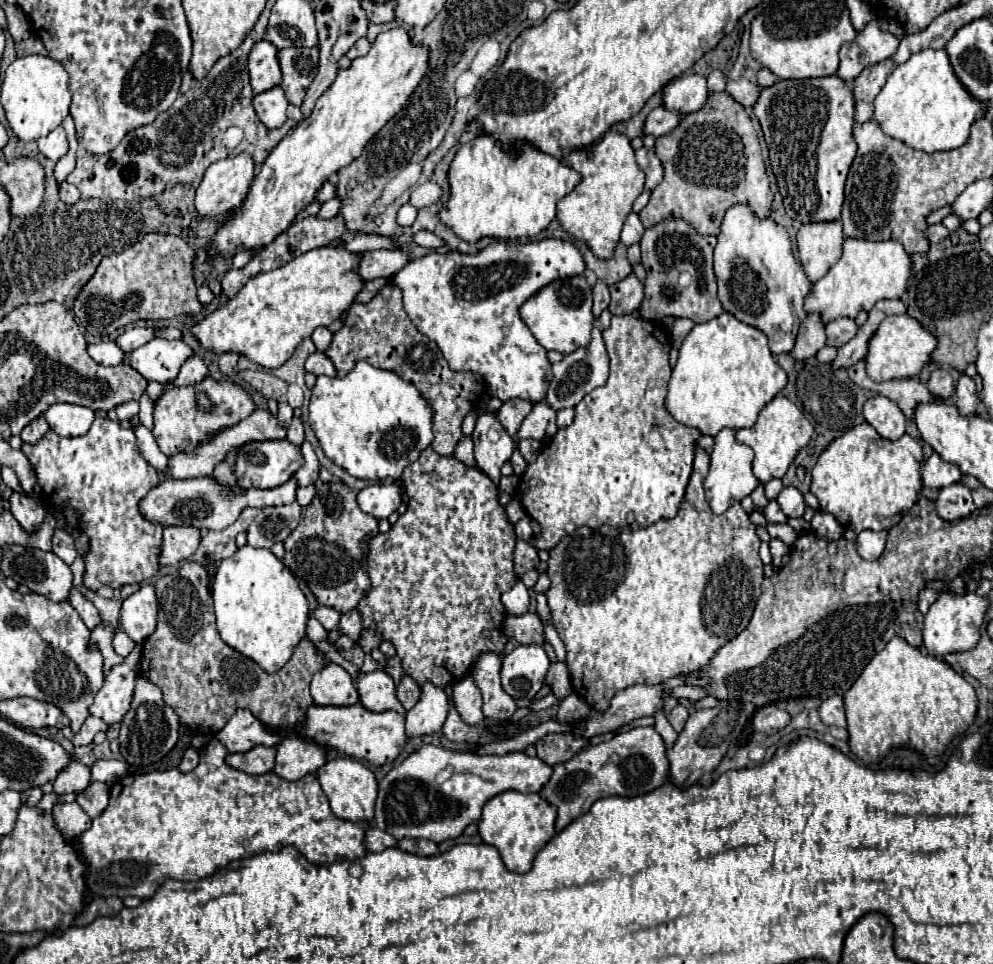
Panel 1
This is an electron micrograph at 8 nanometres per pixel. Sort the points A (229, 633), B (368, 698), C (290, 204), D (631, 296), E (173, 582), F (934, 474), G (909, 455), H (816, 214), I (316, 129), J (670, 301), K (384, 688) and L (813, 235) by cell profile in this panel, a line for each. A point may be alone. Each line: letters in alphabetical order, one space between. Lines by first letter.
A
B K
C I
D
E
F
G
H
J
L

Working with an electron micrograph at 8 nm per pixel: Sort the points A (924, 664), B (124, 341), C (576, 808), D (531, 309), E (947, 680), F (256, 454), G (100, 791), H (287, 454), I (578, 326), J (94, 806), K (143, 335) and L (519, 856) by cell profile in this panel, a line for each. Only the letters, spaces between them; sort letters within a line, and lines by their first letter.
A E
B K
C
D I
F H
G J
L

